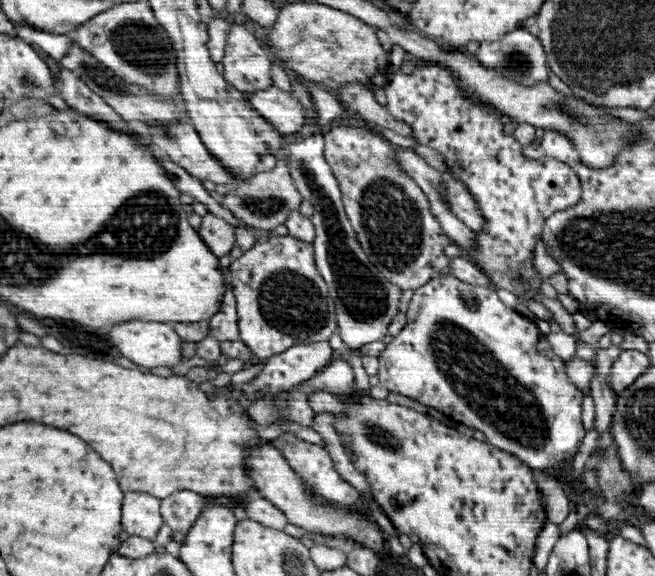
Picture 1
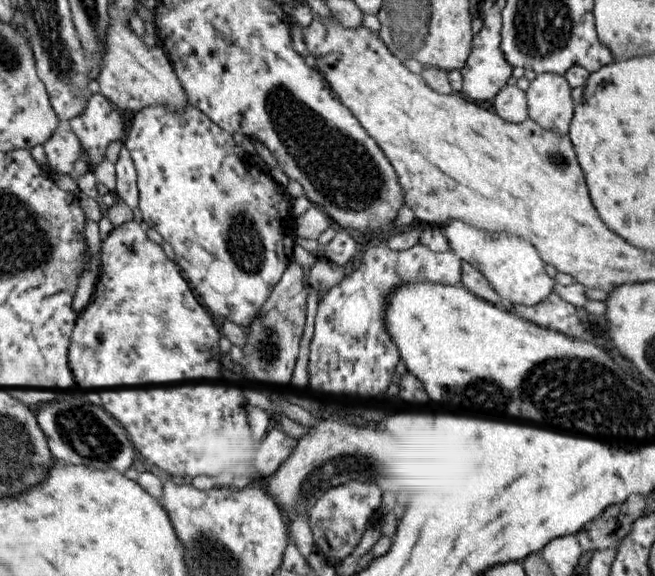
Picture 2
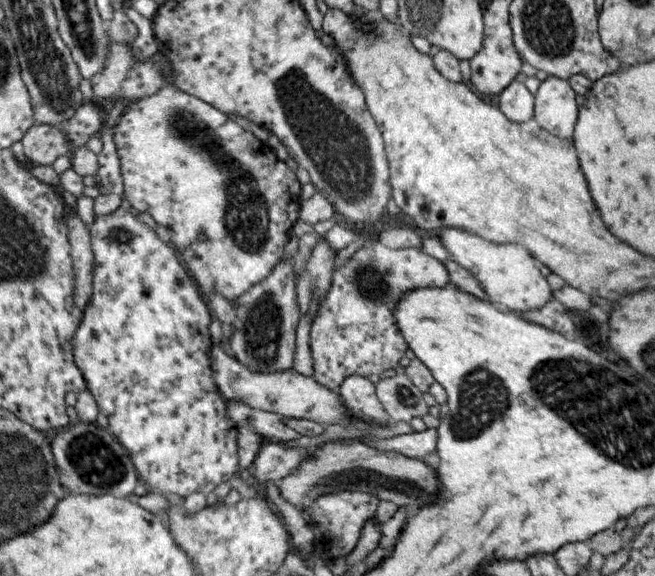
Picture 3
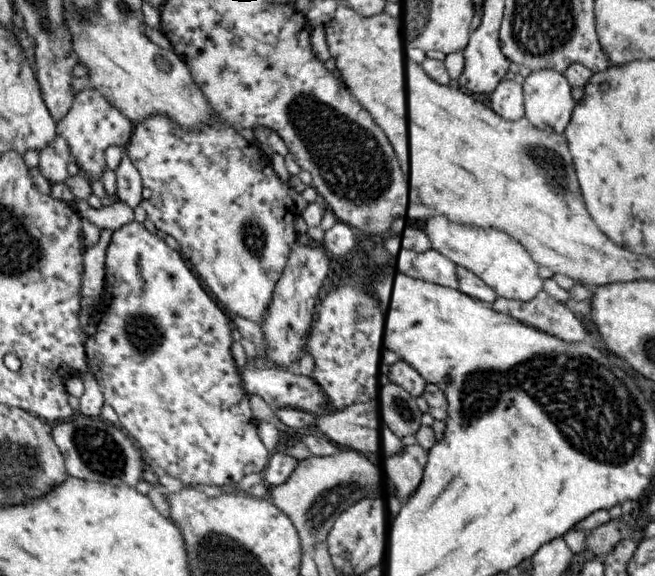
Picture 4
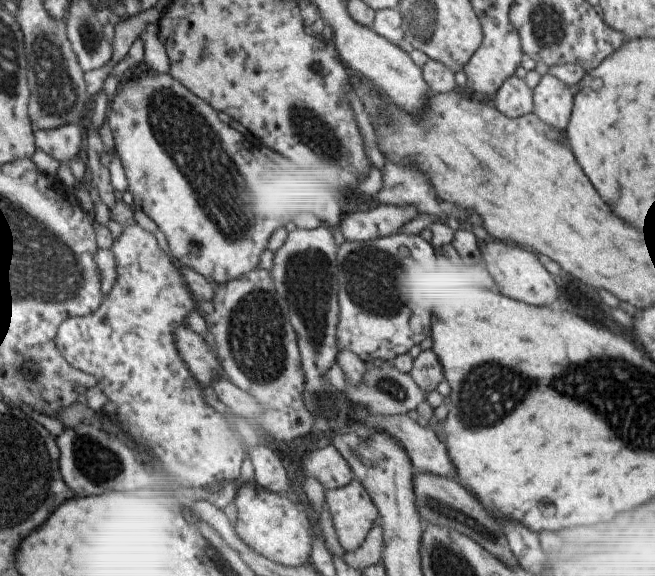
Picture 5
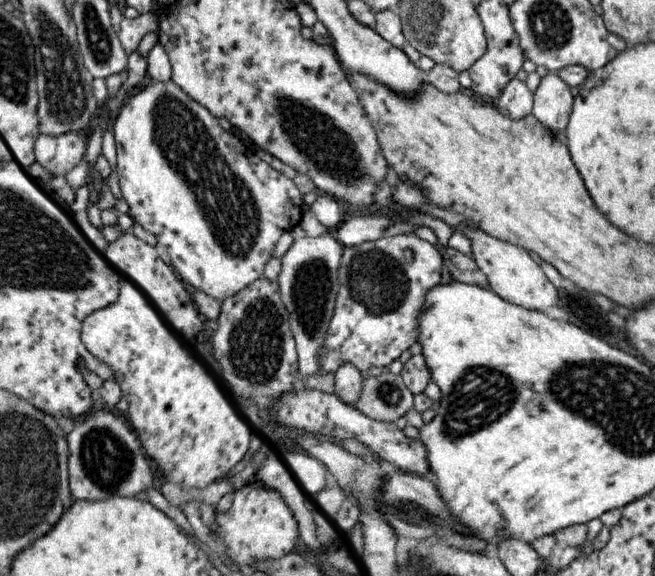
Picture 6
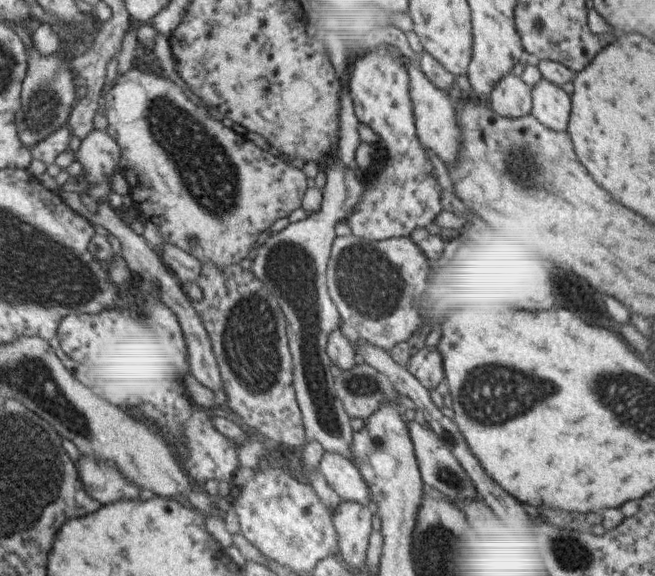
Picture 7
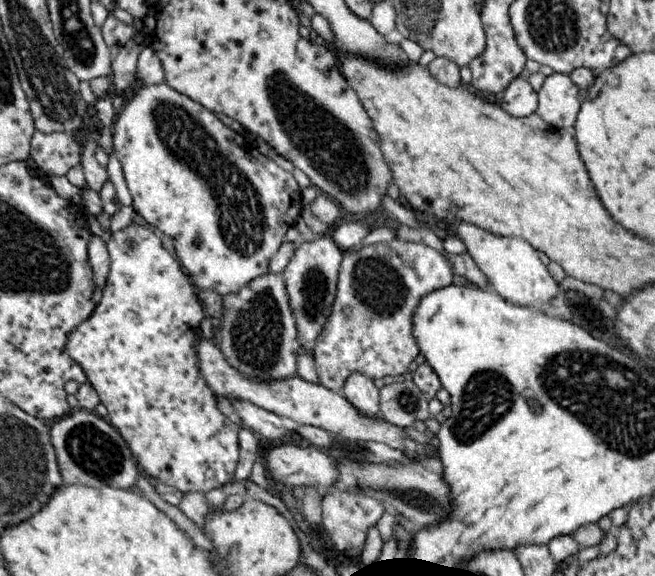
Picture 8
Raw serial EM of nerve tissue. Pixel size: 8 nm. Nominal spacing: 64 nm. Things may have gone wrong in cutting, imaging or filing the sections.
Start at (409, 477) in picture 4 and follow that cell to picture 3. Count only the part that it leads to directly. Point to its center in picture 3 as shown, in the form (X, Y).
(415, 445)

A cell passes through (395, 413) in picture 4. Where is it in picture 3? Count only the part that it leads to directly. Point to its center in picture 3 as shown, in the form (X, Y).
(403, 400)

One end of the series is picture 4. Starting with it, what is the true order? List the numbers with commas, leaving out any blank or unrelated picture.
4, 2, 3, 8, 6, 5, 1, 7

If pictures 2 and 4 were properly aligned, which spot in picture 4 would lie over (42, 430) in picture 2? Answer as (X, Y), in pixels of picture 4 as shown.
(60, 448)

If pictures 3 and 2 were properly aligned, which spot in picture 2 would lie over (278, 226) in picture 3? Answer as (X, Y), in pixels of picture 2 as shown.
(276, 246)

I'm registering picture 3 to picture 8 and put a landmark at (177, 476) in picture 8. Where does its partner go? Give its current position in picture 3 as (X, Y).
(175, 481)

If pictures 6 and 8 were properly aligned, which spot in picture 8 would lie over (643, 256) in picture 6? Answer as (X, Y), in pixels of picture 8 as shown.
(648, 251)

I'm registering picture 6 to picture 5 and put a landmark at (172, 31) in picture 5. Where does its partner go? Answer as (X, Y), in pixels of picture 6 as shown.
(173, 33)

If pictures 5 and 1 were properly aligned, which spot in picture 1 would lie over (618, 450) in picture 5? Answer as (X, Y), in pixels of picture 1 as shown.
(3, 198)

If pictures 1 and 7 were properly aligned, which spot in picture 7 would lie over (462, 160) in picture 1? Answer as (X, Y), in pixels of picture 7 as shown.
(176, 387)

